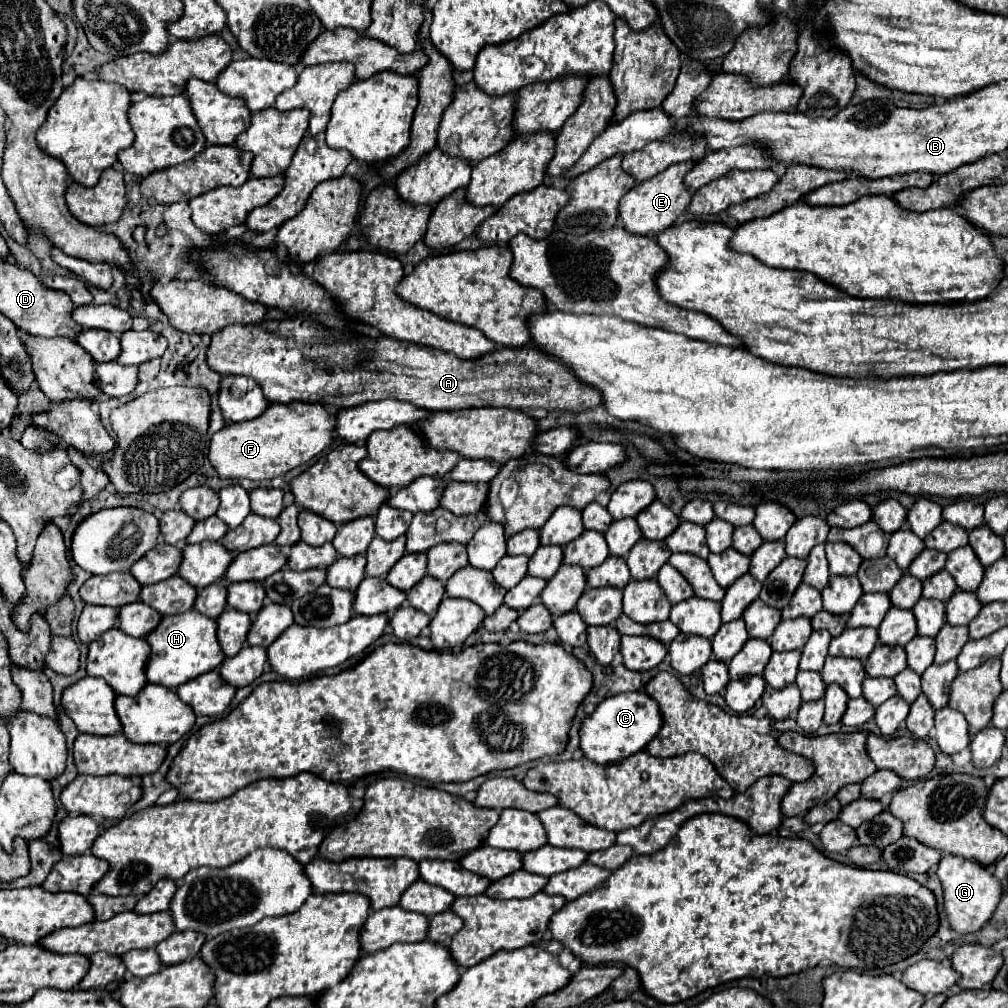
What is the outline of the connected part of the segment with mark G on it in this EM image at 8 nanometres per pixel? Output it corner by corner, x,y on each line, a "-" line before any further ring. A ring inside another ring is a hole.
942,855
936,875
942,881
944,911
948,915
950,927
960,935
976,933
992,917
992,913
998,905
998,897
1002,893
998,889
998,879
982,865
962,859
962,857
954,857
954,855

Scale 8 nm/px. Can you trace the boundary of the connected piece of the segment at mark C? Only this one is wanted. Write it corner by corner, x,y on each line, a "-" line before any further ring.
644,691
638,693
618,693
618,697
606,697
592,715
588,715
580,725
580,749
584,757
588,757
594,763
616,763
620,759
626,759
648,745
648,741
654,739
662,725
662,715
658,709
658,703
648,697

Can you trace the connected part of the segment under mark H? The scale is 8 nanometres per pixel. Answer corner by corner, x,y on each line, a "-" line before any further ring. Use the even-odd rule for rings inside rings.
196,609
182,615
162,617
160,625
146,635
146,641
150,643
150,657
146,663
148,681
176,689
178,685
220,667
224,653
216,639
216,627
214,619
198,613

